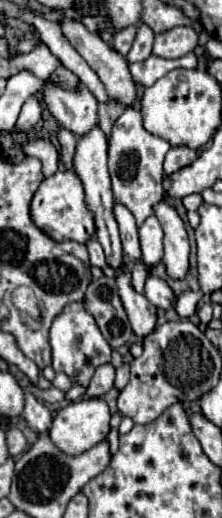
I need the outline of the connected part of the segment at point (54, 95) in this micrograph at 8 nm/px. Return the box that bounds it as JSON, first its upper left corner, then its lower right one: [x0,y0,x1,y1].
[44,86,98,136]

